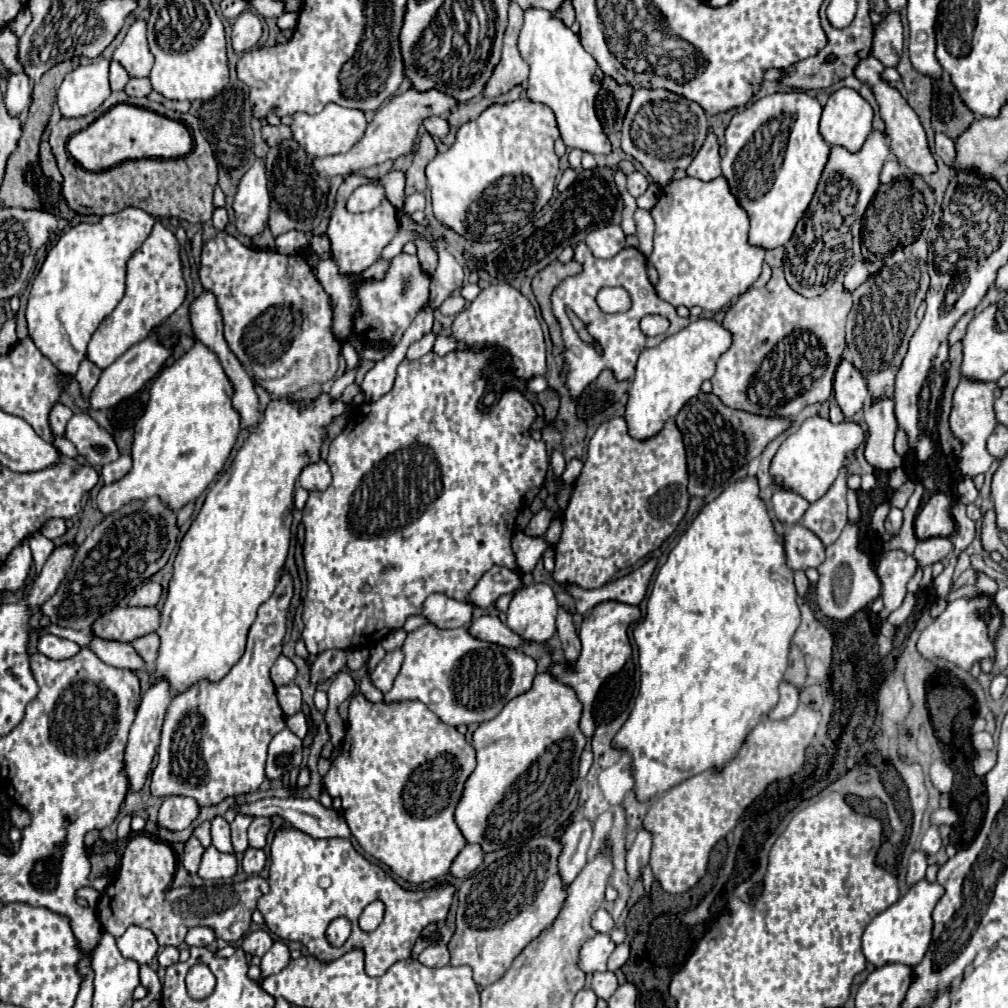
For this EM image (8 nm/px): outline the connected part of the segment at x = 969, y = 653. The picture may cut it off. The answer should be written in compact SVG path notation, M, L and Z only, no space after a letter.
M976 596L976 598L960 598L948 604L948 608L922 632L918 640L918 650L926 658L946 658L966 670L976 660L994 658L994 636L998 630L998 622L992 620L990 608L996 608L990 598Z

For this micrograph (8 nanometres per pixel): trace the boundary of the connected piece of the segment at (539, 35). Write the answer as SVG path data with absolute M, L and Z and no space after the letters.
M530 8L524 12L524 26L518 38L518 50L530 66L528 98L542 102L556 114L558 130L568 148L578 148L594 156L612 152L612 144L596 116L596 96L602 84L602 70L598 62L584 50L580 38L564 26L560 18L546 10Z

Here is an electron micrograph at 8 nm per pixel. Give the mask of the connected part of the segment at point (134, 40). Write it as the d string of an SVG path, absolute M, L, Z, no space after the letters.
M136 20L130 26L124 42L116 48L112 58L126 68L130 78L146 78L150 74L150 70L152 70L152 52L148 48L146 22L144 20Z

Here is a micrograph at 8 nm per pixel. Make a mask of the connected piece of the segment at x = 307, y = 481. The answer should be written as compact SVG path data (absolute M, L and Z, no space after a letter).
M320 460L318 464L310 464L310 466L306 466L304 470L302 470L302 474L300 474L300 486L304 488L304 490L324 490L324 488L328 488L330 484L332 484L332 474L330 474L330 468L328 468L328 464L324 462L324 460Z

